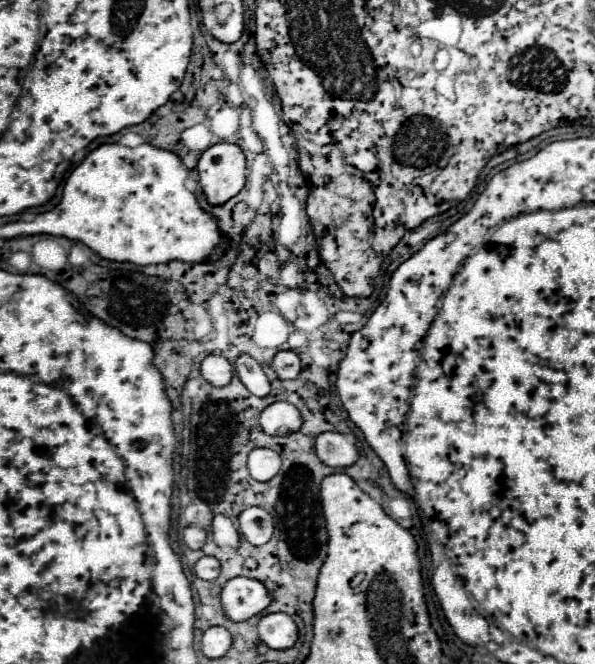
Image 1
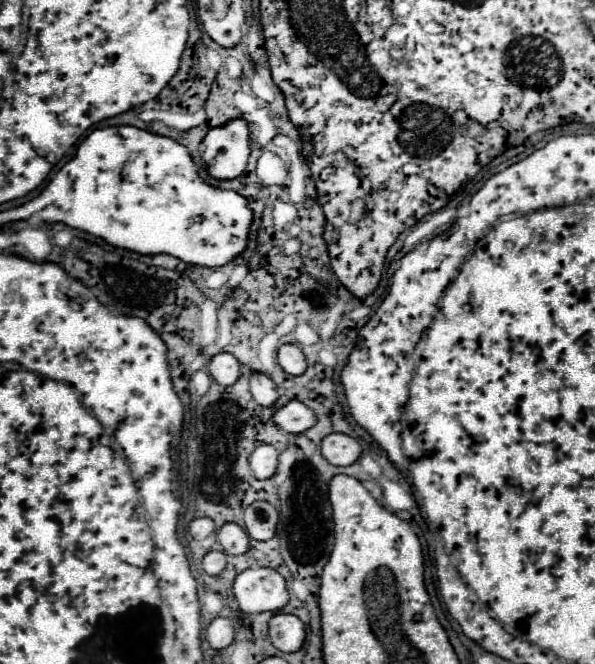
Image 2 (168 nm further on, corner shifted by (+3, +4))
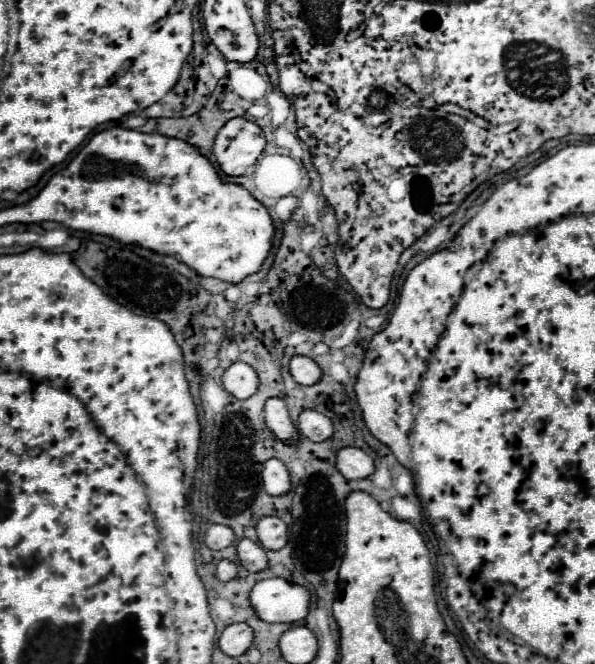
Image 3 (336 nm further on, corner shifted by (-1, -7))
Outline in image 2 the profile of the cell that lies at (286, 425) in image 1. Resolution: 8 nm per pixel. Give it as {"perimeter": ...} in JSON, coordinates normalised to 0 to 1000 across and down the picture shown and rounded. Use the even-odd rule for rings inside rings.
{"perimeter":[[[492,601],[486,604],[479,613],[472,613],[462,625],[459,634],[466,637],[466,643],[472,643],[476,649],[499,649],[509,652],[516,646],[523,646],[533,637],[529,622],[506,604]]]}

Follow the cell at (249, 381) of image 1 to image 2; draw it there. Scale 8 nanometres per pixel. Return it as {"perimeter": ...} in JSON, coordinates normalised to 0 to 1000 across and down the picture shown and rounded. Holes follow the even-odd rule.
{"perimeter":[[[439,562],[422,565],[422,592],[425,592],[425,601],[439,613],[459,613],[469,601],[462,577],[449,565],[439,565]]]}

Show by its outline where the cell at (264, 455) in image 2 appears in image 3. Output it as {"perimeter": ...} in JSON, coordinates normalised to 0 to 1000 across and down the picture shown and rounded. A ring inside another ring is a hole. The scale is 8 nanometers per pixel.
{"perimeter":[[[466,690],[449,693],[449,696],[442,699],[439,720],[442,720],[442,735],[445,735],[445,741],[455,744],[455,747],[472,747],[472,744],[486,741],[486,735],[489,735],[486,711],[482,711],[479,699],[472,699],[472,693],[466,693]]]}

